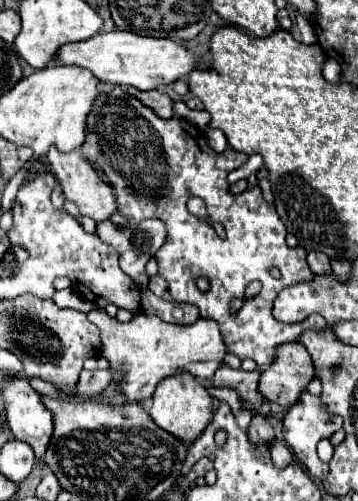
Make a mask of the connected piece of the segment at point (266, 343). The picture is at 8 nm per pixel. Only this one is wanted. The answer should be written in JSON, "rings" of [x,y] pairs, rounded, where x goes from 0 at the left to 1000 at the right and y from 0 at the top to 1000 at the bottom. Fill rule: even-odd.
{"rings":[[[324,172],[313,180],[313,200],[307,200],[307,188],[296,184],[285,184],[263,200],[263,212],[240,236],[240,279],[223,303],[235,307],[240,319],[268,327],[274,335],[302,335],[302,327],[313,327],[313,375],[318,375],[335,423],[358,435],[346,447],[352,455],[380,451],[408,435],[447,435],[458,443],[469,471],[453,495],[436,503],[441,547],[469,563],[469,583],[486,603],[547,607],[559,615],[564,635],[587,635],[609,643],[642,707],[659,707],[670,719],[698,715],[721,731],[743,731],[760,723],[765,695],[777,687],[827,683],[827,675],[849,659],[894,659],[911,651],[911,639],[894,627],[866,627],[860,635],[827,647],[793,647],[760,631],[760,603],[777,591],[777,583],[827,559],[844,559],[844,563],[866,559],[872,543],[860,535],[855,499],[844,491],[827,491],[832,499],[810,495],[804,507],[793,507],[788,515],[788,439],[777,435],[765,407],[749,407],[732,395],[726,371],[693,375],[676,387],[642,383],[631,351],[642,339],[659,339],[693,319],[687,307],[654,303],[654,299],[620,303],[620,307],[598,303],[581,291],[581,279],[559,255],[547,251],[536,255],[531,244],[508,236],[497,240],[441,236],[430,220],[413,220],[413,212],[397,212],[397,204],[385,204],[385,196],[374,196],[369,188],[352,188],[352,172]],[[536,391],[553,391],[570,399],[581,439],[547,435],[542,427],[525,423],[520,403]],[[553,555],[581,559],[587,575],[575,583],[553,579],[547,571]],[[709,559],[726,559],[737,575],[709,595],[687,595],[687,575]],[[659,595],[676,599],[682,607],[665,623],[648,623],[642,607]]]}

